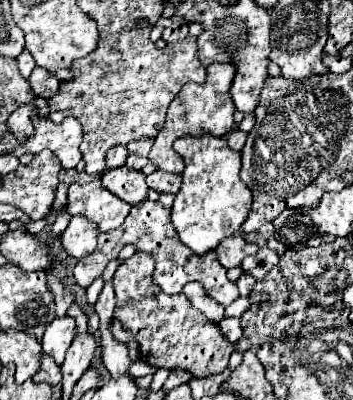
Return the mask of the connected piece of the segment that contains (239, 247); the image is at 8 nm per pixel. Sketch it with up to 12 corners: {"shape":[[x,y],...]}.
{"shape":[[242,235],[224,239],[216,249],[222,267],[238,267],[246,255],[256,255],[258,245]]}

